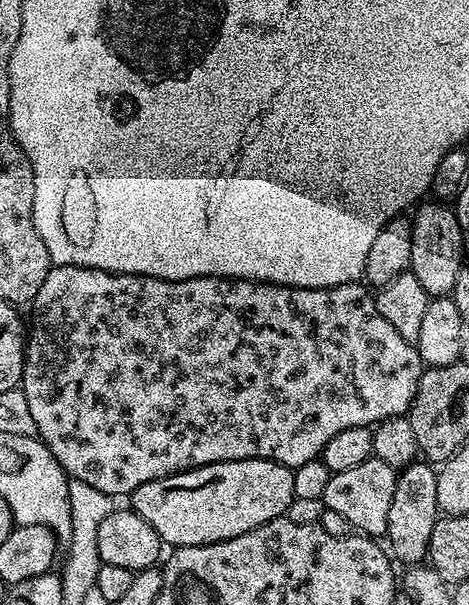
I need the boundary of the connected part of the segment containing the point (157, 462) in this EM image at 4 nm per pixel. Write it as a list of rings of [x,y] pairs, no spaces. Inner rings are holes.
[[[53,265],[49,269],[46,279],[42,279],[42,287],[38,287],[38,295],[30,303],[32,309],[32,325],[26,329],[26,344],[24,346],[24,380],[22,388],[26,395],[26,407],[30,407],[30,416],[34,419],[36,437],[44,442],[44,446],[54,455],[54,459],[73,481],[90,483],[90,487],[98,487],[107,497],[119,499],[127,498],[142,483],[150,483],[154,479],[166,479],[175,473],[185,473],[203,465],[213,465],[223,461],[241,461],[242,459],[266,459],[277,461],[287,469],[295,471],[299,465],[307,461],[317,460],[323,454],[326,443],[338,435],[338,431],[350,431],[350,427],[375,427],[381,421],[388,421],[391,417],[403,417],[412,407],[412,400],[418,391],[420,377],[424,374],[425,366],[420,359],[420,351],[413,342],[402,339],[382,315],[378,315],[378,307],[373,290],[367,284],[351,281],[338,287],[329,289],[299,289],[289,285],[267,285],[264,281],[233,281],[230,277],[195,277],[186,281],[167,281],[143,277],[137,273],[107,273],[101,269],[87,269],[77,265]]]

